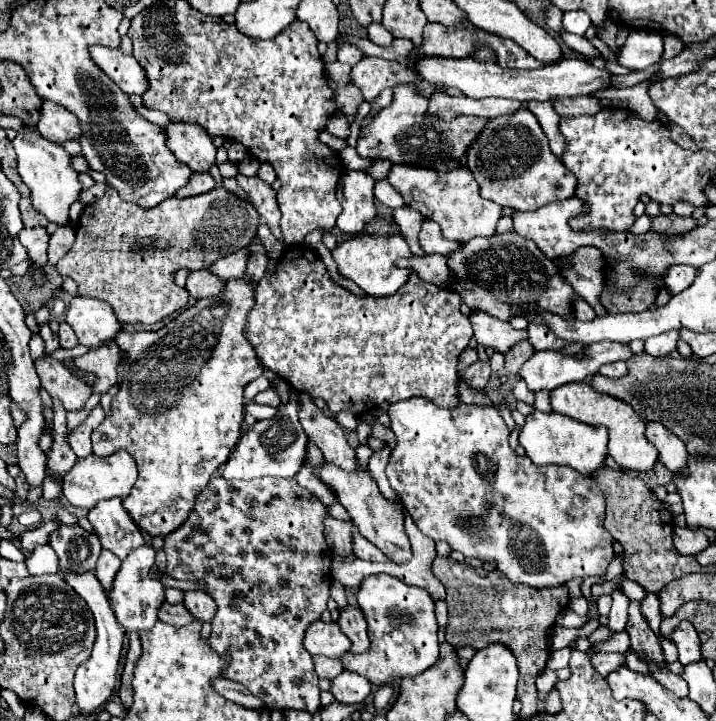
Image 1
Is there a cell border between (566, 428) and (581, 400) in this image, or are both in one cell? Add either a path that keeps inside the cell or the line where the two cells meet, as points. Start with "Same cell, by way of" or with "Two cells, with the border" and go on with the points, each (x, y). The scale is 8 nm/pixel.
Two cells, with the border (553, 412), (561, 415), (566, 415), (567, 417), (576, 419), (581, 423), (593, 427), (604, 426), (604, 428), (607, 428), (608, 454)

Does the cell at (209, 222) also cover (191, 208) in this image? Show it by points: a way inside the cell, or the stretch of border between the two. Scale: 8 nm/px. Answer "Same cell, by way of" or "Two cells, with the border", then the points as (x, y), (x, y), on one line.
Same cell, by way of (203, 224)

